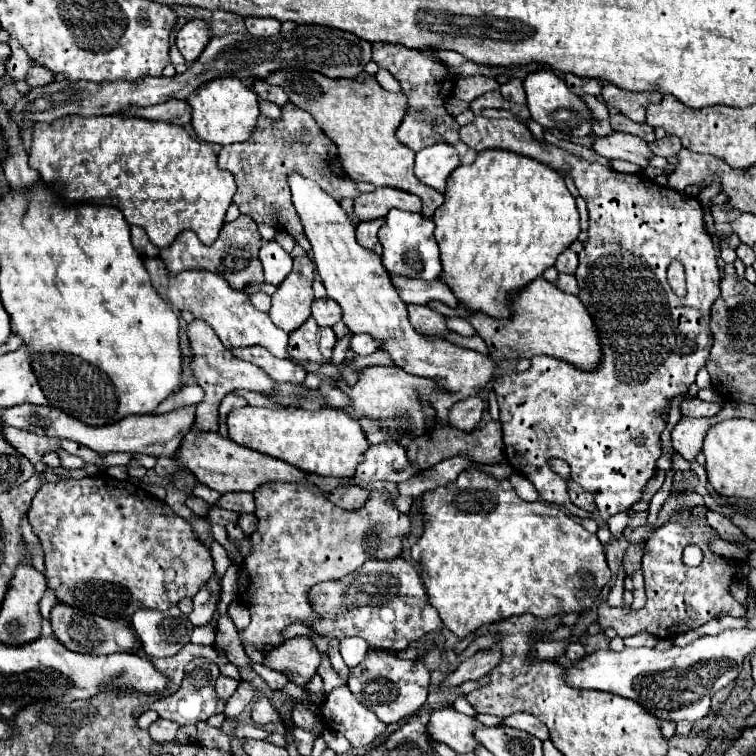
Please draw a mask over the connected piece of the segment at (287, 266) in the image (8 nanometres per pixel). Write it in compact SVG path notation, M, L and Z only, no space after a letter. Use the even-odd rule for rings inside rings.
M276 241L262 243L260 261L264 267L264 279L272 285L280 285L292 271L292 257Z

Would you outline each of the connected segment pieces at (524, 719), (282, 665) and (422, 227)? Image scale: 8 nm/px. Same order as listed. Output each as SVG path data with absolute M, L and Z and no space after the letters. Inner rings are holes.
M514 713L512 717L504 717L502 723L508 727L514 727L514 729L522 729L542 741L548 739L548 729L542 725L542 721L538 717L534 717L530 713Z
M294 637L284 641L278 649L270 649L266 653L264 665L282 671L288 681L304 689L310 679L318 673L320 661L322 655L308 637Z
M390 209L386 223L380 227L378 239L382 243L382 263L390 275L400 275L408 279L438 279L442 273L438 243L434 239L434 221L424 219L420 213L408 213L400 209Z

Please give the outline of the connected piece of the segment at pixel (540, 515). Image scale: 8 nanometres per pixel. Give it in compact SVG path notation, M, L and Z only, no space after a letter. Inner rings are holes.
M478 469L462 471L452 487L424 493L422 517L424 531L412 547L412 559L422 567L426 601L460 639L484 623L502 621L512 615L530 613L536 617L552 617L560 611L584 613L610 579L602 543L594 533L588 533L554 505L522 501L508 479L496 481ZM460 491L468 491L464 501L456 499Z

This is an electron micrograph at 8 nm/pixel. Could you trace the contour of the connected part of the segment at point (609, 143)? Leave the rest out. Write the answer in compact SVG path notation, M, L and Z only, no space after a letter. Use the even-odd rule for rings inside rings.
M612 133L608 137L596 137L592 149L608 159L624 159L630 163L640 165L642 169L650 165L650 145L640 139L640 137L632 137L628 133Z

